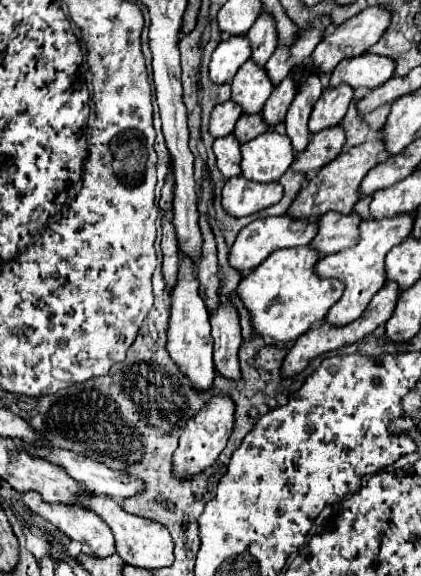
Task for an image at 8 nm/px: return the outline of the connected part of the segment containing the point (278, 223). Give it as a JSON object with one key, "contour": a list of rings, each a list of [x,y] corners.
{"contour":[[[267,216],[267,218],[259,218],[255,222],[251,222],[249,226],[245,226],[231,250],[229,250],[229,266],[235,268],[237,272],[245,272],[245,270],[253,270],[255,266],[259,266],[271,252],[281,250],[281,248],[297,248],[297,246],[307,246],[317,234],[317,218],[305,218],[305,220],[293,220],[289,216]]]}

